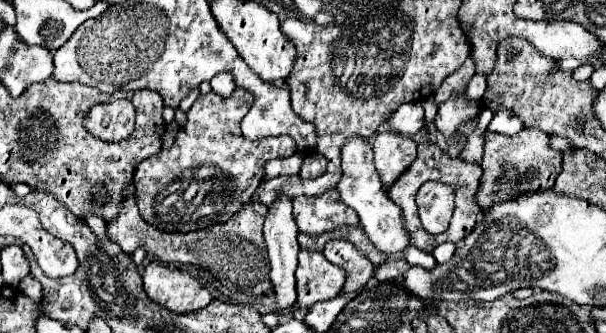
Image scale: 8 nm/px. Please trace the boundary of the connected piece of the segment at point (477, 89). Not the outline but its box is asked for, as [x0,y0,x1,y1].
[467,74,485,100]

